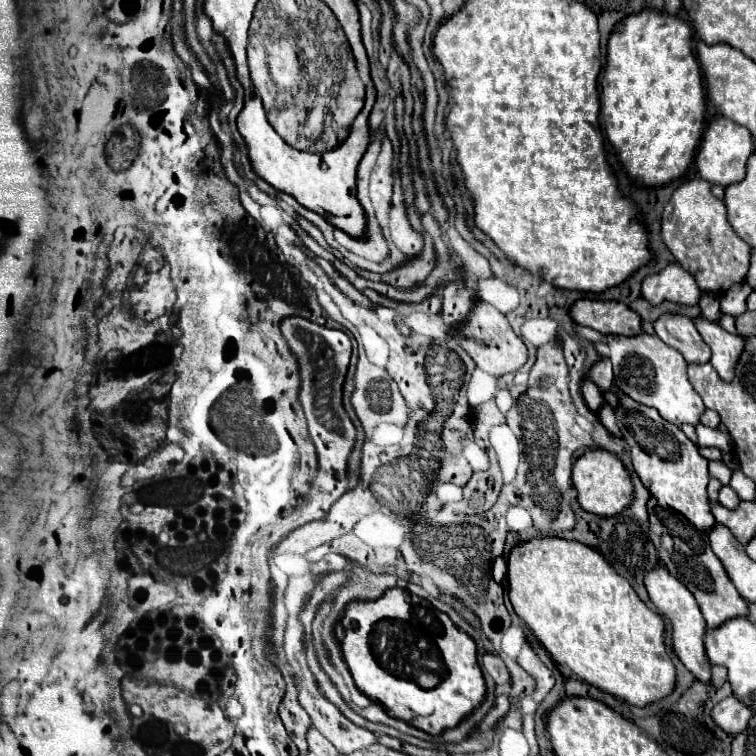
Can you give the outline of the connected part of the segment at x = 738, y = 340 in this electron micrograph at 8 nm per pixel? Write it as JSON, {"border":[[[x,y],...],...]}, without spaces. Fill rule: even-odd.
{"border":[[[697,316],[693,322],[695,322],[695,328],[699,330],[701,338],[705,340],[705,344],[711,348],[711,354],[713,354],[711,364],[715,366],[715,370],[719,372],[719,376],[723,380],[731,380],[733,366],[743,352],[745,340],[739,334],[727,332],[719,322],[709,320],[705,316]]]}

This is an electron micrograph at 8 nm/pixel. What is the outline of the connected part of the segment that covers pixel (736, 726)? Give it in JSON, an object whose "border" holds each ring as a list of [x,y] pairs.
{"border":[[[735,696],[721,700],[719,704],[715,704],[711,712],[715,726],[719,726],[721,730],[725,730],[725,734],[731,734],[731,736],[737,736],[739,732],[743,732],[751,716],[753,712],[747,706],[743,706]]]}

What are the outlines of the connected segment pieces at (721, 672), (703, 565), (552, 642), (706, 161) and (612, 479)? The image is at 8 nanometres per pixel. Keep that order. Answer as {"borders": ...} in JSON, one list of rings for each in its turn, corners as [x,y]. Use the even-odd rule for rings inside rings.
{"borders":[[[[713,666],[711,668],[711,686],[721,688],[727,682],[727,670],[723,666]]],[[[655,496],[649,498],[647,510],[649,510],[649,538],[655,544],[655,548],[659,550],[663,566],[691,590],[691,594],[695,596],[695,600],[703,612],[707,628],[717,628],[719,624],[723,624],[725,620],[735,618],[735,616],[747,616],[747,602],[733,588],[733,584],[731,584],[725,568],[721,568],[721,562],[717,560],[717,556],[713,556],[707,534],[703,530],[695,528],[693,524],[689,524],[689,520],[685,520],[685,516],[679,516],[679,512],[659,506],[659,500]],[[663,534],[669,534],[673,540],[671,552],[661,544]]],[[[557,536],[519,542],[509,552],[509,600],[517,616],[533,630],[551,658],[571,670],[579,680],[633,706],[645,706],[673,690],[675,668],[665,654],[663,620],[645,606],[631,584],[617,574],[597,550]]],[[[717,116],[715,120],[711,120],[705,128],[699,152],[695,156],[695,164],[699,170],[699,176],[703,180],[707,180],[709,184],[719,184],[719,186],[729,186],[737,180],[745,178],[745,166],[747,166],[747,158],[753,154],[755,146],[753,146],[753,136],[747,128],[733,124],[729,118]]],[[[601,448],[587,450],[583,456],[575,460],[573,486],[577,490],[577,500],[581,508],[597,516],[615,516],[633,500],[633,484],[631,484],[629,472],[625,470],[625,466],[615,454],[609,454],[607,450],[601,450]]]]}

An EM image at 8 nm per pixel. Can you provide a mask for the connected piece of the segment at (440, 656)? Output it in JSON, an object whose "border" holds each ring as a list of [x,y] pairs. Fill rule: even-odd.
{"border":[[[389,588],[389,592],[377,600],[355,600],[345,608],[341,620],[337,620],[335,636],[355,686],[369,696],[369,700],[383,706],[389,716],[429,734],[441,734],[447,728],[455,728],[485,698],[485,680],[477,664],[471,636],[461,632],[447,614],[435,610],[429,600],[419,600],[419,596],[413,596],[411,592]]]}

